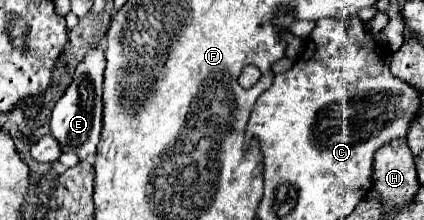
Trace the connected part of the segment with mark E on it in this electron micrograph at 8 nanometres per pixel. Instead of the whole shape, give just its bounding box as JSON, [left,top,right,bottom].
[51,45,105,159]

